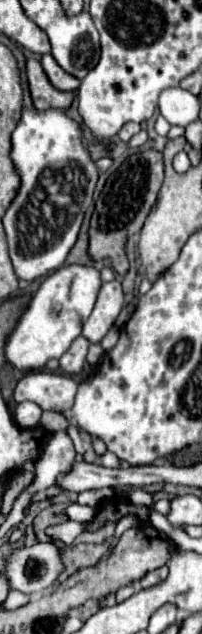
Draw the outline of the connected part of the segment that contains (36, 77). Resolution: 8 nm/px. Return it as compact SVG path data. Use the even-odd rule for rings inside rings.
M30 55L28 63L26 63L26 71L28 71L28 85L30 85L32 101L38 111L46 111L46 109L68 111L68 107L74 101L74 93L58 91L58 89L54 89L54 85L50 85L50 79L46 77L46 73L42 69L40 57Z

